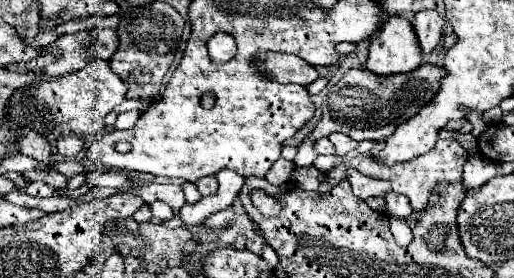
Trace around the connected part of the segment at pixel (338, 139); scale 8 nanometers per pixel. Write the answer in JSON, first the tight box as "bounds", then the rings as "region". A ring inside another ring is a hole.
{"bounds":[328,133,358,155],"region":[[[330,133],[328,139],[330,139],[332,145],[336,147],[336,153],[338,153],[338,155],[346,155],[348,151],[352,151],[352,149],[358,145],[354,139],[346,137],[344,133]]]}

